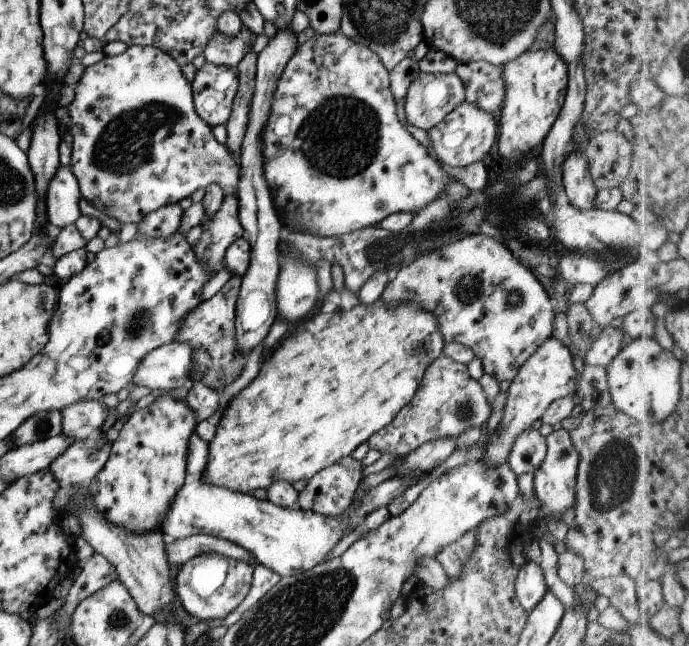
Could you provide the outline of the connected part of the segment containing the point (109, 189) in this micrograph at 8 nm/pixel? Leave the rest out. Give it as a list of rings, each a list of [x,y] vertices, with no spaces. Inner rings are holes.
[[[128,46],[126,50],[119,55],[109,56],[104,54],[99,62],[84,67],[82,75],[76,82],[72,101],[68,104],[69,110],[69,129],[71,133],[71,152],[68,167],[78,184],[80,197],[89,202],[93,208],[96,208],[108,218],[115,218],[120,225],[128,223],[137,223],[146,214],[157,210],[160,206],[171,203],[178,203],[179,200],[189,196],[197,188],[205,188],[209,184],[217,184],[219,188],[231,186],[235,188],[236,182],[239,182],[239,164],[235,158],[229,154],[229,150],[224,144],[217,143],[211,134],[211,127],[203,122],[195,112],[193,106],[190,82],[187,81],[180,66],[162,50],[157,50],[153,46]]]

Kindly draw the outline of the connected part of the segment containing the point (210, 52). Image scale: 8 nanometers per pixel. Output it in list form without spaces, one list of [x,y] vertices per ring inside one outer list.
[[[241,26],[233,38],[216,31],[203,48],[204,62],[211,62],[213,66],[235,67],[239,59],[243,58],[245,50],[252,46],[254,38],[253,32],[245,26]]]

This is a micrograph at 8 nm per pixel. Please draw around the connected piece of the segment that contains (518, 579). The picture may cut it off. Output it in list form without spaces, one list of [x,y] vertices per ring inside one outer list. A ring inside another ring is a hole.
[[[525,561],[514,580],[514,592],[526,613],[531,612],[546,592],[545,580],[538,563]]]

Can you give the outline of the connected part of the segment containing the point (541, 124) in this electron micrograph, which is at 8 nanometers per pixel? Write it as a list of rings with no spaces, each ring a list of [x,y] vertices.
[[[529,49],[507,61],[502,68],[505,98],[496,113],[498,154],[505,159],[505,164],[515,166],[521,158],[531,155],[535,146],[542,145],[558,117],[566,93],[567,66],[555,50]]]

